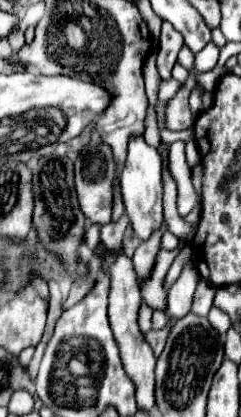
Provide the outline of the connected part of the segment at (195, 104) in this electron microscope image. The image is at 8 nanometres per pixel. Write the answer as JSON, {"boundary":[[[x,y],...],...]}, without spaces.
{"boundary":[[[197,84],[189,96],[189,105],[194,118],[204,110],[201,102],[201,94],[203,94],[203,92],[205,92],[205,90]]]}

